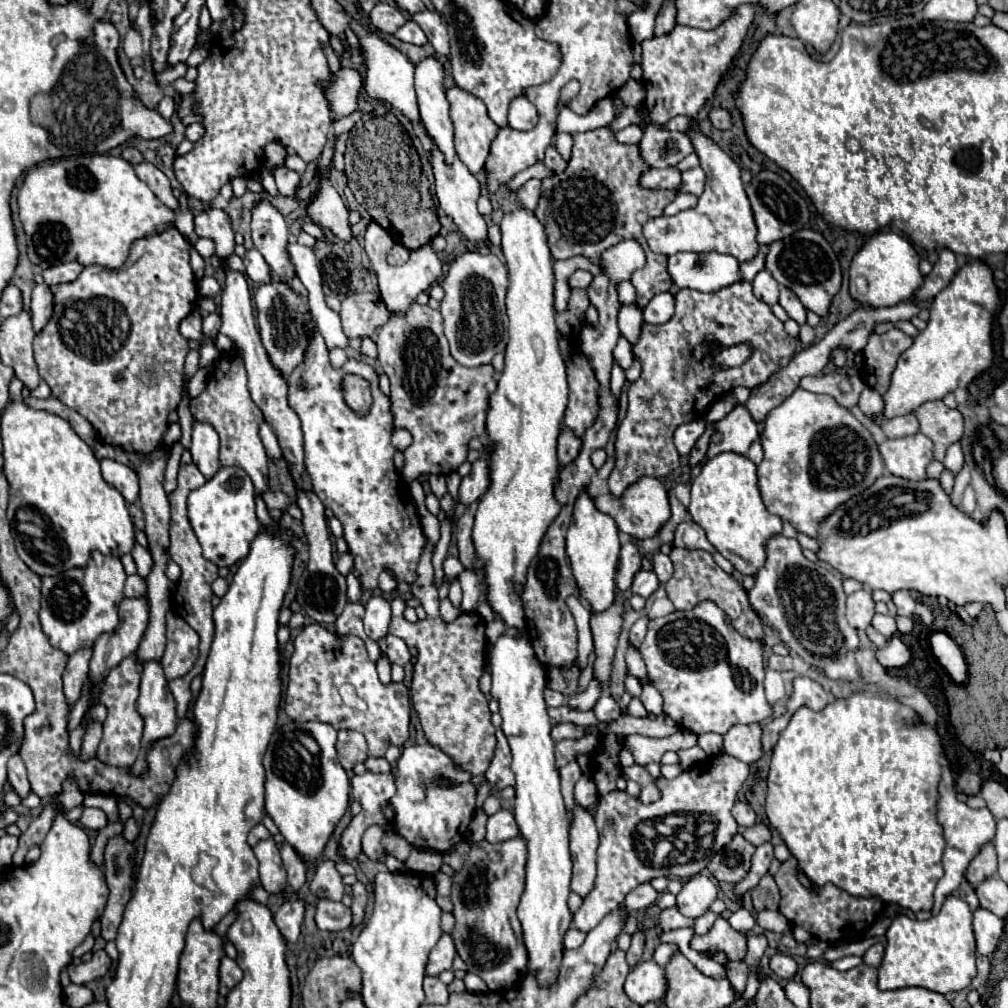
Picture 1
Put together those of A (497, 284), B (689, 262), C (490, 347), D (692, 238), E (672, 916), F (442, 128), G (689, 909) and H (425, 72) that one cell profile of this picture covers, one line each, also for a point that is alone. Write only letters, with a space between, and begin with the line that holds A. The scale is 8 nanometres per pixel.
A C
B
D
E
F H
G

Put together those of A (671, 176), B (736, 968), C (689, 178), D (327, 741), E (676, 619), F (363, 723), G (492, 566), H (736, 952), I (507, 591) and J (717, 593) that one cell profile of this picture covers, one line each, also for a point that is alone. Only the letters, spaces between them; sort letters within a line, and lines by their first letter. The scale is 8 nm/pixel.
A
B
C
D
E
F
G I
H
J

